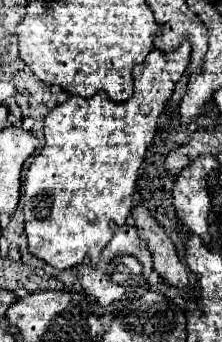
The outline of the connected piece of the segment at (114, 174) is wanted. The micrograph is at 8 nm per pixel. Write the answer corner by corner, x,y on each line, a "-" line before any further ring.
184,38
172,52
152,50
144,62
132,68
134,94
126,102
112,102
108,94
98,92
92,98
70,96
64,104
56,106
44,120
44,148
34,156
24,182
24,220
30,252
58,270
78,266
84,256
98,260
98,254
112,238
110,224
124,224
132,210
132,196
138,180
138,168
144,160
148,146
154,140
158,118
162,116
174,86
190,64
190,42

